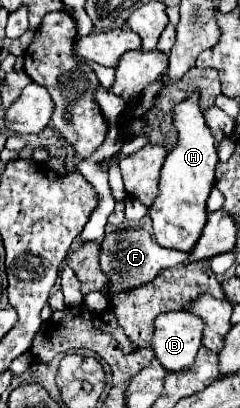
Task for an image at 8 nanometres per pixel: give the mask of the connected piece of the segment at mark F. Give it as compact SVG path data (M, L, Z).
M120 229L114 233L106 233L104 241L100 243L100 267L102 273L106 273L106 289L104 295L108 301L112 301L118 293L136 289L140 285L150 283L158 271L174 267L186 259L186 253L174 251L174 249L160 249L160 245L150 237L148 231L144 229Z

